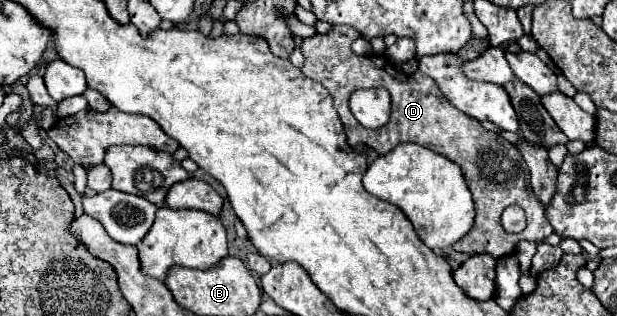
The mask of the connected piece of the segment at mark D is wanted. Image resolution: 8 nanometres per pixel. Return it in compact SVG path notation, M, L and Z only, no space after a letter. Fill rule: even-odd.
M333 25L329 33L317 33L313 37L303 39L301 43L301 53L305 57L305 65L301 67L301 71L309 79L321 83L335 99L335 109L345 127L347 143L351 147L365 143L373 147L379 155L389 153L389 149L401 143L417 143L423 147L431 147L435 153L441 153L443 157L457 163L463 171L469 191L473 193L477 215L473 229L457 245L453 245L455 251L463 251L469 255L487 253L497 259L503 255L511 255L521 239L541 241L543 237L551 235L553 227L549 225L541 203L533 197L533 189L529 185L529 171L525 169L525 161L517 147L505 141L501 135L483 129L477 119L449 105L449 101L445 101L443 93L437 89L437 83L431 77L425 77L425 73L417 71L415 75L405 75L379 55L355 55L351 43L359 37L361 33L357 33L353 27ZM377 87L387 89L391 95L391 119L379 129L367 129L353 117L349 109L349 97L357 89ZM509 205L521 205L527 215L527 227L519 235L501 231L499 217Z

